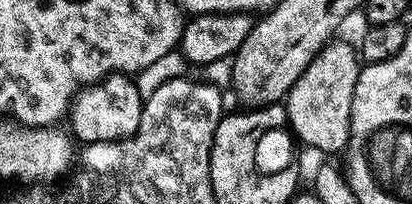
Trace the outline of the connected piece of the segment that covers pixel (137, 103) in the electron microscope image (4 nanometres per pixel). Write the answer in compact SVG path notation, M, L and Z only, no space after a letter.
M112 72L106 78L84 85L69 103L70 133L84 144L93 142L117 142L128 139L141 124L141 112L145 99L138 94L134 77Z

